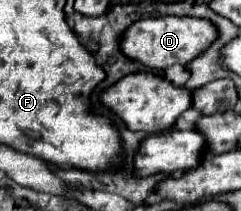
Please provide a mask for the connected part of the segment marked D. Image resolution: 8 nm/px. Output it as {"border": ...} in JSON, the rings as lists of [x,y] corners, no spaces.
{"border":[[[161,16],[161,18],[145,18],[133,22],[123,38],[121,38],[121,52],[135,60],[145,64],[153,70],[165,70],[167,66],[181,64],[187,66],[191,60],[201,56],[219,36],[219,30],[213,22],[205,18],[189,18],[189,16]]]}

